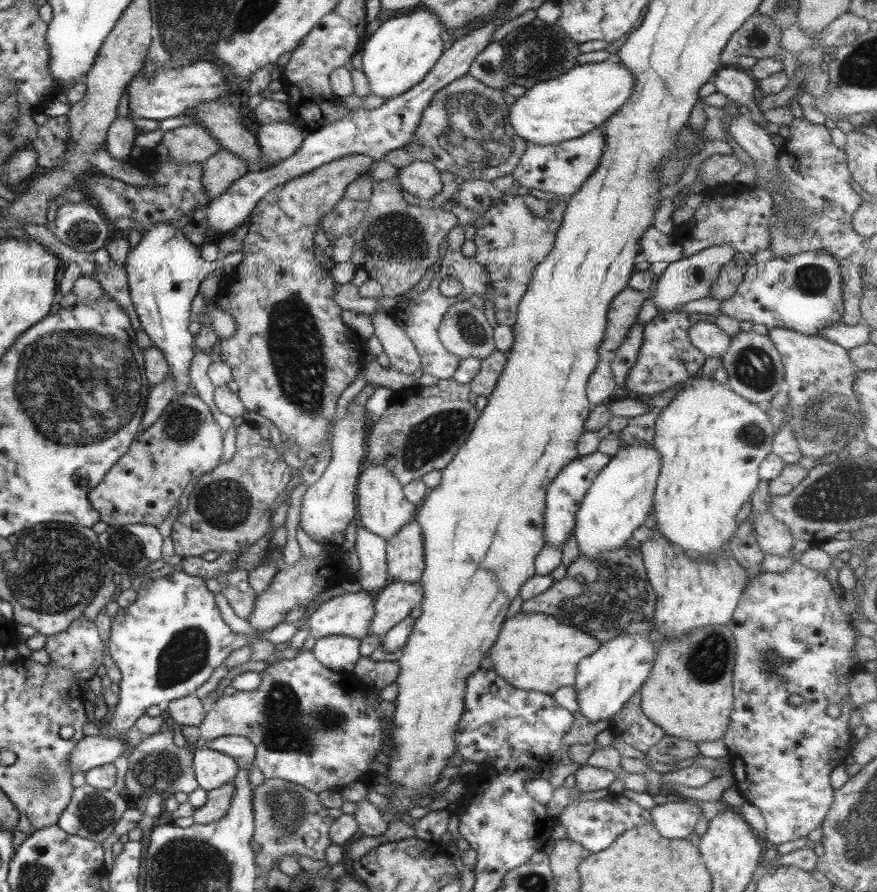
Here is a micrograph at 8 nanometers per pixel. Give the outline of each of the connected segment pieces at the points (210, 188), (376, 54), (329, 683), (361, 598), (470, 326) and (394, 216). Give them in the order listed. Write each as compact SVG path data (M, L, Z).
M228 149L219 151L201 163L203 168L204 194L210 203L218 196L222 196L226 189L245 175L251 166L237 154Z
M418 7L407 15L383 18L382 24L363 41L360 49L361 70L368 77L371 93L389 99L422 82L448 45L440 39L442 30L445 25L441 18L426 7Z
M305 647L298 650L295 658L272 662L261 674L262 682L256 690L223 695L208 706L204 723L199 727L200 738L192 747L194 750L203 749L208 742L220 736L242 736L250 740L254 747L268 746L268 764L258 766L265 778L287 780L316 794L324 790L341 793L350 782L360 780L362 774L371 771L370 764L376 759L384 739L382 721L388 718L392 731L396 702L386 702L381 697L372 702L369 694L373 689L352 671L330 671Z
M361 590L319 604L306 626L315 639L336 635L362 639L369 634L374 615L374 598Z
M468 300L448 307L439 330L444 348L460 360L478 357L480 360L496 350L494 330L481 309Z
M399 170L396 177L392 180L381 180L373 185L373 194L368 201L368 209L364 215L364 221L360 227L354 231L351 238L354 239L353 254L350 262L358 269L368 273L371 280L378 282L382 286L383 296L394 298L403 295L406 290L416 286L422 276L428 272L432 264L440 259L438 251L446 236L459 229L457 217L450 212L442 209L426 210L424 205L411 206L402 196L402 188L399 183Z

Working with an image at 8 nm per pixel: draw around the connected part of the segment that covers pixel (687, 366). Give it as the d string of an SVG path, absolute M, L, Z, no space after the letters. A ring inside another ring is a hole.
M684 311L660 312L641 329L643 336L642 348L639 350L636 362L632 365L625 386L628 390L638 394L651 396L664 392L674 385L682 385L697 376L698 371L705 363L707 356L694 348L690 342L688 331L697 322L710 322L715 324L717 314L689 313Z

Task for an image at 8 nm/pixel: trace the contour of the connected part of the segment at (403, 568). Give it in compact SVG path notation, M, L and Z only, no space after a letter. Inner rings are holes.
M414 518L387 541L387 573L391 580L418 583L425 571L422 525Z

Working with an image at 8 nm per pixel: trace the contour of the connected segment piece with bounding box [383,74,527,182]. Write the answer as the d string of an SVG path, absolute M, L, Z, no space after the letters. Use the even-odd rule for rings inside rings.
M470 74L461 76L432 97L412 142L387 152L383 160L398 169L422 160L432 163L439 171L452 172L465 180L491 182L510 174L526 150L527 142L515 133L509 121L509 107L504 101L502 89L489 87ZM434 124L448 124L448 132L453 133L434 136Z

